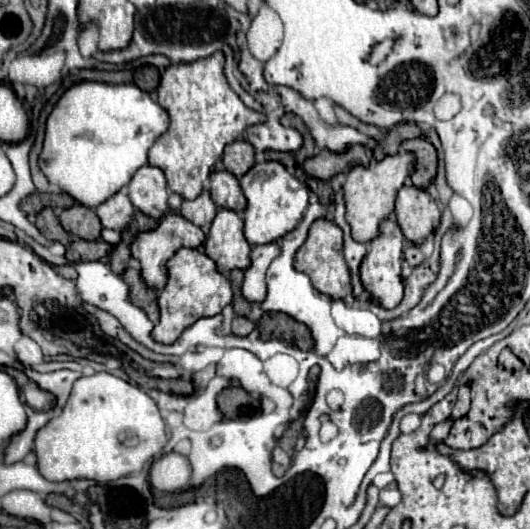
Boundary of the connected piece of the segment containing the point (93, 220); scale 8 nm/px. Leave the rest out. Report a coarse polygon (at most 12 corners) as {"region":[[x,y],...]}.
{"region":[[72,205],[60,213],[68,233],[88,241],[102,229],[90,207]]}

